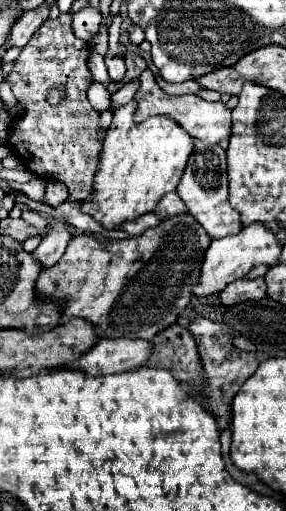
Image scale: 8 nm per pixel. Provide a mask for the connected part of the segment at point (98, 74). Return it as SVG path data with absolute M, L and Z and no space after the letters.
M91 51L91 57L89 57L89 69L91 69L91 75L93 75L93 81L101 83L101 85L109 85L109 77L107 77L107 67L105 67L105 59L103 55Z

